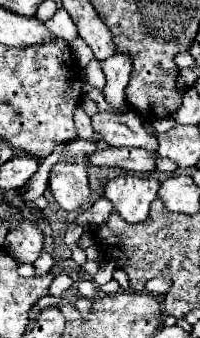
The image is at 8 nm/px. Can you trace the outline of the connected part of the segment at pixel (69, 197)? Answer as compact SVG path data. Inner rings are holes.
M77 137L69 141L49 173L49 189L65 211L77 211L89 205L91 191L87 183L87 155L95 149L95 141L89 139Z

